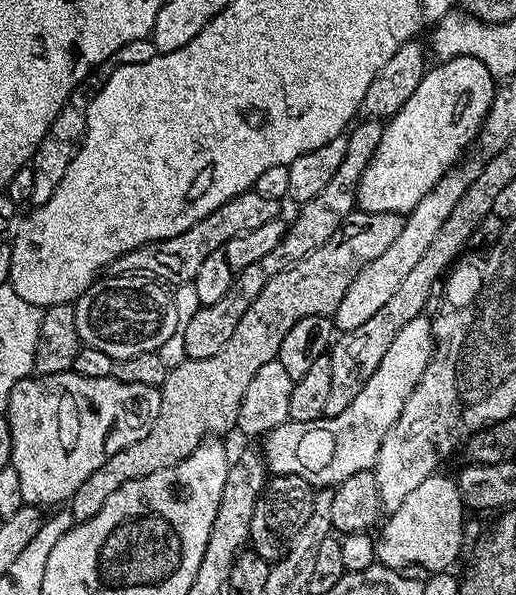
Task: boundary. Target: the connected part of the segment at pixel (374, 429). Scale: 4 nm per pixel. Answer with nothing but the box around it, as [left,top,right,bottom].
[261,314,435,489]

